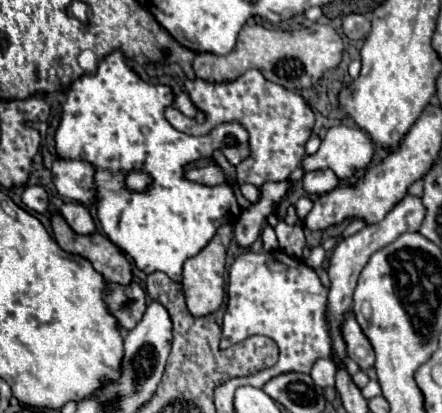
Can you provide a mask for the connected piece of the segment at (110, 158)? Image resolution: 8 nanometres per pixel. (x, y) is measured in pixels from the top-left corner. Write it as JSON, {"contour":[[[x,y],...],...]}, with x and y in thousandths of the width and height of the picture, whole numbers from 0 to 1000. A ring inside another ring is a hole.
{"contour":[[[262,121],[222,155],[213,179],[181,184],[149,218],[149,242],[140,247],[140,286],[127,315],[127,368],[145,387],[190,387],[213,402],[217,518],[235,567],[253,586],[262,586],[267,600],[285,610],[321,659],[344,663],[362,654],[380,663],[389,678],[407,683],[416,630],[443,620],[489,567],[498,542],[543,528],[543,499],[516,446],[466,450],[434,441],[416,426],[421,402],[462,383],[480,383],[489,363],[500,363],[520,395],[534,397],[559,383],[566,363],[561,320],[552,320],[543,300],[498,300],[471,329],[448,329],[448,334],[398,315],[371,286],[371,262],[385,257],[389,247],[394,247],[394,228],[385,208],[326,199],[299,169],[285,136],[271,121]],[[511,324],[529,324],[536,346],[532,354],[507,349]],[[299,412],[330,416],[344,431],[344,446],[326,465],[294,465],[285,455],[285,426]]]}

